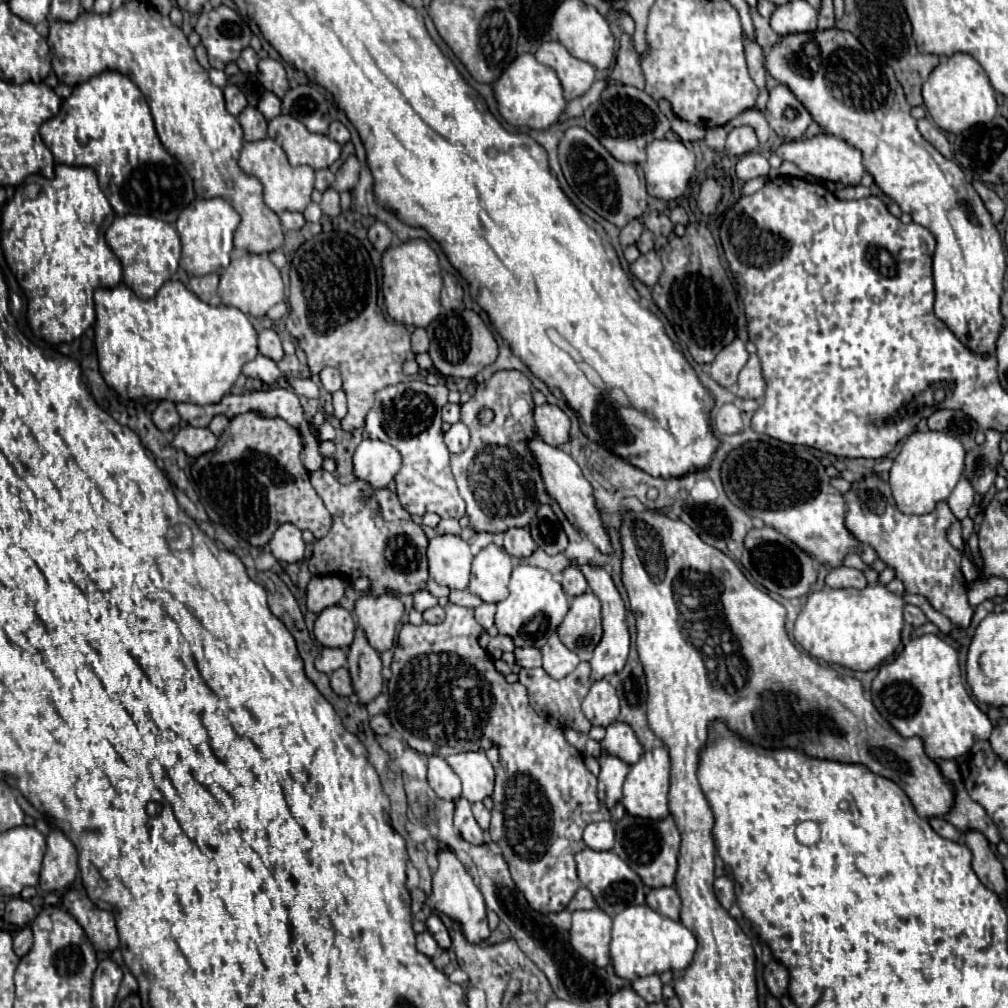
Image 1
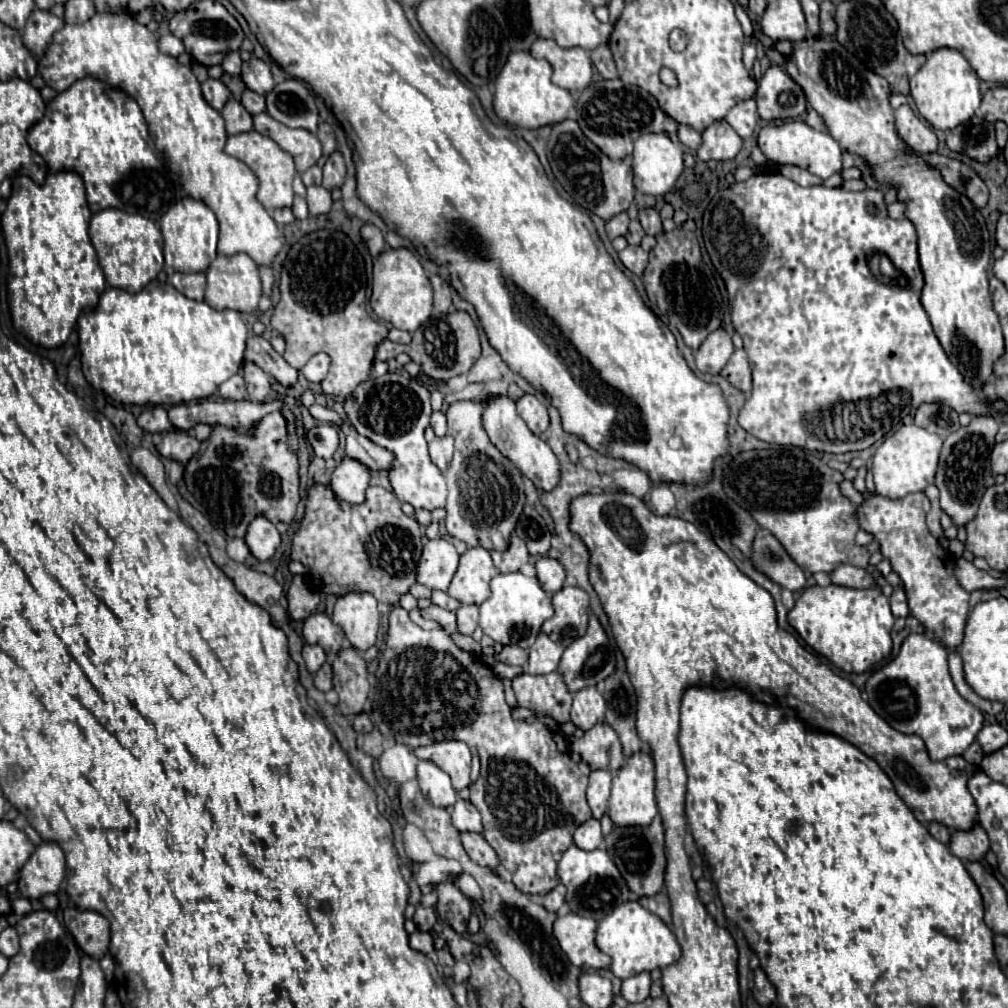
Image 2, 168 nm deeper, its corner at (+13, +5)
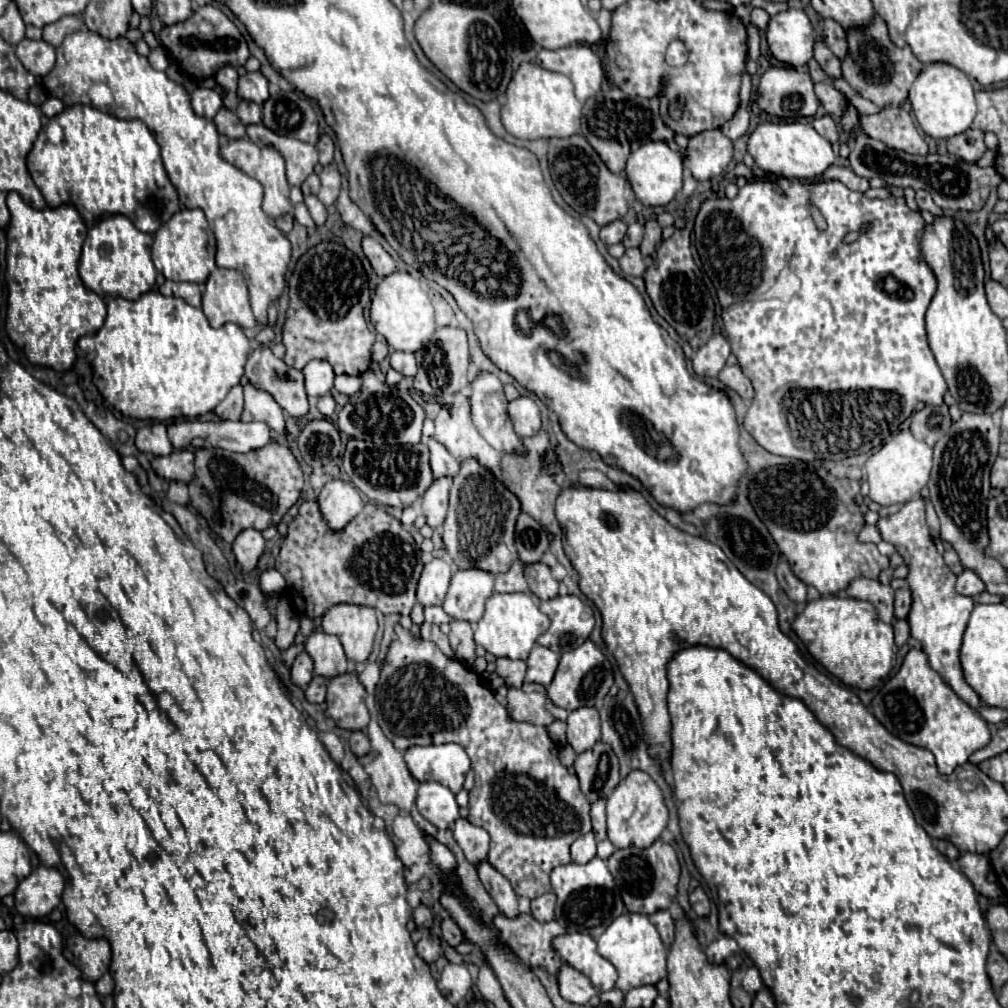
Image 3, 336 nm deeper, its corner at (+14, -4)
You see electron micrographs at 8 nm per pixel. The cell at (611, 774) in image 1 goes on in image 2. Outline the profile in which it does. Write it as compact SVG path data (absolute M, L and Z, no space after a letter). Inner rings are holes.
M593 771L589 775L587 801L589 801L589 807L591 807L595 819L601 819L607 813L609 787L611 787L611 773L609 771Z

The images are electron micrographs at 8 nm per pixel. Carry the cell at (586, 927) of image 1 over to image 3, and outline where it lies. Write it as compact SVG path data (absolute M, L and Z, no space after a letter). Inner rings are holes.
M572 932L552 940L552 948L560 958L590 978L590 982L602 992L616 984L616 968L596 952L596 942L588 934Z

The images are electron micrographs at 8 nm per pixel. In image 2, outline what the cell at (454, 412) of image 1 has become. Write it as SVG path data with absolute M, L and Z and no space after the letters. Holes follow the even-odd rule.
M435 411L435 413L431 415L431 429L435 431L437 437L447 435L447 419L445 419L445 415L443 415L441 411Z

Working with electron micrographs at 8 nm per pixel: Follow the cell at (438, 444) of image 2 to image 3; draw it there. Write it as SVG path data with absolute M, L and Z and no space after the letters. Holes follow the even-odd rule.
M442 476L442 480L436 478L432 482L432 486L426 490L426 494L422 496L422 510L426 514L428 526L432 526L432 528L438 528L446 518L450 486L452 486L450 476Z

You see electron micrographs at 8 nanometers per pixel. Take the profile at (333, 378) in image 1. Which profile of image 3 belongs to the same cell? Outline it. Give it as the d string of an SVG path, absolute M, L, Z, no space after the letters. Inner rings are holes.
M312 360L304 366L306 378L306 394L308 396L324 396L334 386L334 372L326 360Z

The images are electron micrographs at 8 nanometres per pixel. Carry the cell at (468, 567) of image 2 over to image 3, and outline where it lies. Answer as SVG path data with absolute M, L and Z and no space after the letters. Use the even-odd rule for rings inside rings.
M480 568L456 570L444 598L444 610L456 620L478 622L484 614L484 604L494 592L494 576Z

